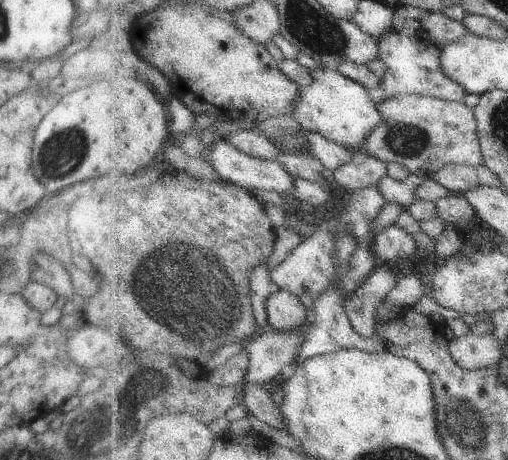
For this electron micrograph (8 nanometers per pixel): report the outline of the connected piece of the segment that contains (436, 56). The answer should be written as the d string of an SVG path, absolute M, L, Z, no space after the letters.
M423 31L415 36L405 37L397 32L387 33L380 40L380 60L387 64L387 73L383 78L384 99L401 95L418 94L424 97L443 97L447 100L461 101L468 90L455 79L452 79L442 67L442 50L445 43L439 43Z

